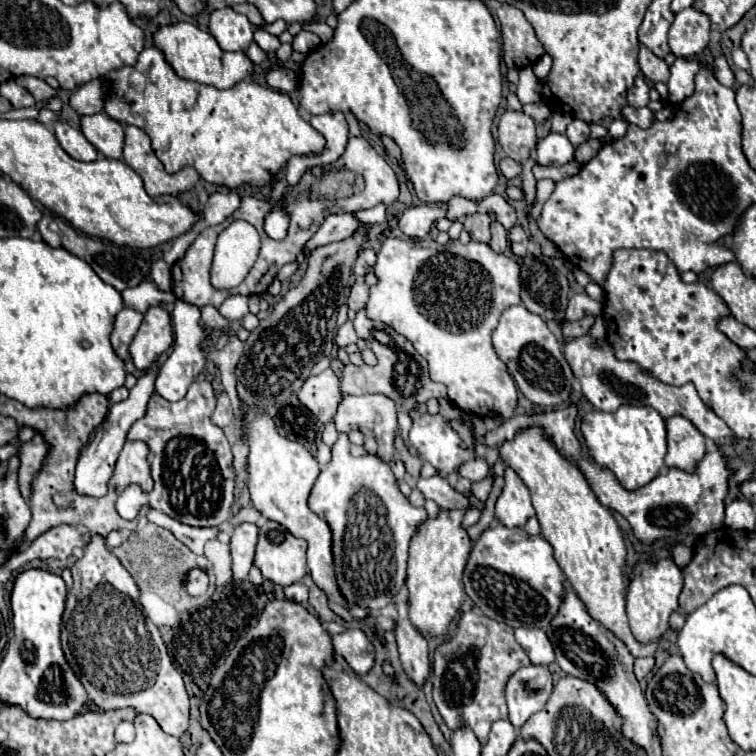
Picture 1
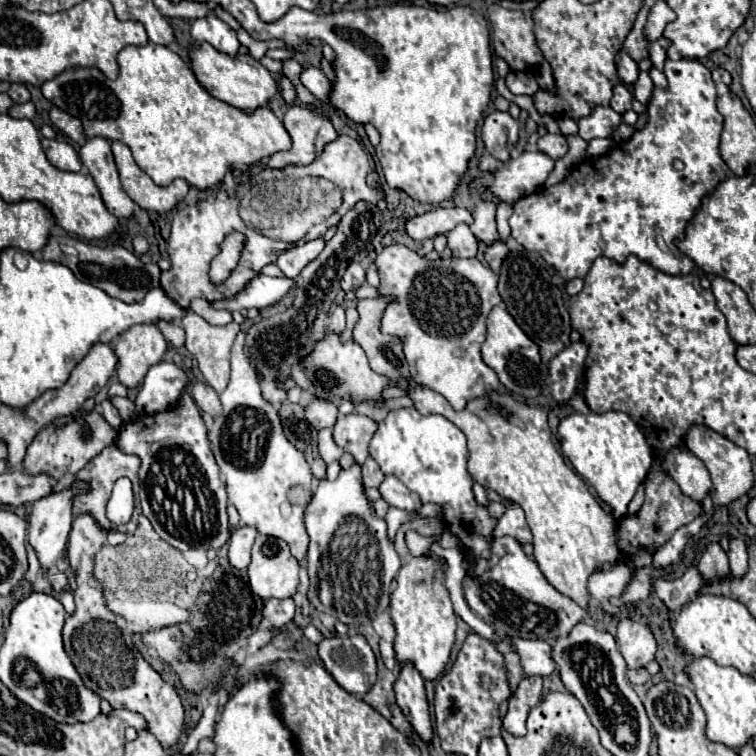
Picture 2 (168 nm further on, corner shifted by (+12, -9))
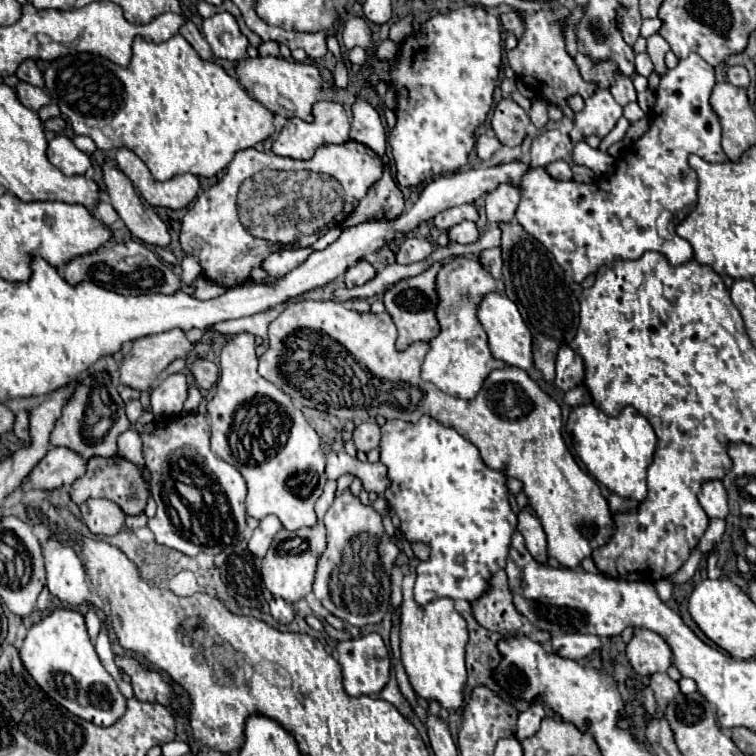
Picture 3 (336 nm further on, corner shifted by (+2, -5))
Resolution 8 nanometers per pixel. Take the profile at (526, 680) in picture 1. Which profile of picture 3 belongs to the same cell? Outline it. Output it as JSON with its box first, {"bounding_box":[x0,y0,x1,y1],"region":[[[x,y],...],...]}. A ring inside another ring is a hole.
{"bounding_box":[516,701,546,739],"region":[[[534,701],[534,705],[530,705],[526,711],[522,711],[518,715],[518,731],[516,731],[516,737],[518,739],[532,737],[540,729],[540,721],[544,719],[544,715],[546,715],[544,703],[542,701]]]}

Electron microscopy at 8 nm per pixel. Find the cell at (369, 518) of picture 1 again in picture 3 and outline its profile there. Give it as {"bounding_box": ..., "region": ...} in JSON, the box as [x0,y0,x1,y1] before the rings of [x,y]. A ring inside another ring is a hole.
{"bounding_box":[314,489,400,627],"region":[[[350,489],[336,495],[334,503],[324,515],[328,545],[318,561],[314,595],[336,617],[354,627],[376,625],[390,609],[390,577],[400,557],[398,545],[384,531],[382,515],[364,505]]]}

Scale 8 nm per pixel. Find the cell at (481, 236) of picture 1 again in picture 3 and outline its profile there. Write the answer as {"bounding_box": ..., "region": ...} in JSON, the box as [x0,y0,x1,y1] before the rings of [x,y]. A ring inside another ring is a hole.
{"bounding_box":[448,221,480,245],"region":[[[462,221],[462,223],[454,225],[454,227],[450,227],[448,229],[448,235],[450,235],[450,241],[452,243],[462,243],[462,245],[474,243],[480,237],[474,221]]]}

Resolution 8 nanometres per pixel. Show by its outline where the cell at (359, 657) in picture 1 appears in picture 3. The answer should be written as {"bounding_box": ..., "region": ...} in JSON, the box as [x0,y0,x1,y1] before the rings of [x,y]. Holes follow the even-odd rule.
{"bounding_box":[336,633,390,697],"region":[[[368,633],[360,639],[340,641],[336,651],[338,651],[338,663],[342,665],[342,671],[344,671],[344,689],[348,691],[348,695],[352,695],[352,697],[376,695],[388,683],[390,655],[378,633]]]}

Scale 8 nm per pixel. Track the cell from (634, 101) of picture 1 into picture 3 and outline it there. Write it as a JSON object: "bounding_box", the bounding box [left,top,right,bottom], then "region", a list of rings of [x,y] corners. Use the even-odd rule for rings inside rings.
{"bounding_box":[610,73,636,107],"region":[[[616,73],[616,83],[610,87],[610,93],[622,107],[636,101],[636,89],[632,85],[632,79],[622,73]]]}

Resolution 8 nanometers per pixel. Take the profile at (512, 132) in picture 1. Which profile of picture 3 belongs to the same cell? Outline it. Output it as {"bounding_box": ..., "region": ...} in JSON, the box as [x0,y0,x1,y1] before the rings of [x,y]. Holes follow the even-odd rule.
{"bounding_box":[492,99,530,147],"region":[[[502,99],[492,115],[492,129],[502,145],[516,147],[526,137],[526,127],[530,123],[528,113],[512,99]]]}

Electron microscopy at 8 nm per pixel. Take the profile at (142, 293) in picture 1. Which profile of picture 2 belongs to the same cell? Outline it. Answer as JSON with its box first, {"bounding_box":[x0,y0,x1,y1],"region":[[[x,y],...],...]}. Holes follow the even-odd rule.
{"bounding_box":[158,321,184,349],"region":[[[160,321],[158,327],[160,327],[160,331],[164,333],[166,341],[168,341],[174,349],[182,349],[182,347],[184,347],[184,329],[182,329],[182,323],[172,323],[172,325],[168,325],[168,323]]]}

